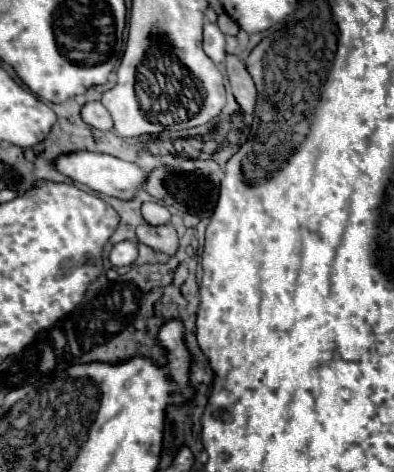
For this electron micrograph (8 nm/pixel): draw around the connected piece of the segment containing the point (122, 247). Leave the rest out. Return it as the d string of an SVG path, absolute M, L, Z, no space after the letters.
M122 241L116 243L110 251L110 261L114 267L124 267L124 265L132 265L138 257L138 243L134 241Z

